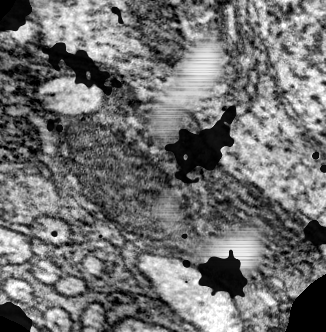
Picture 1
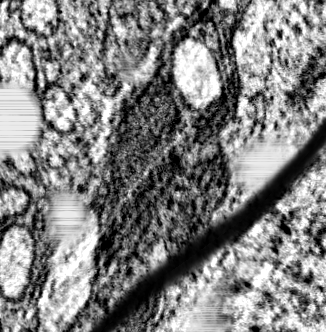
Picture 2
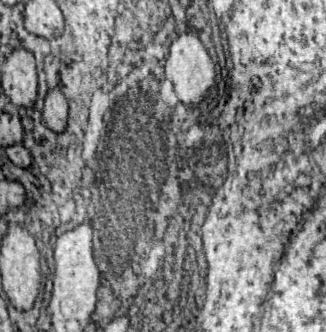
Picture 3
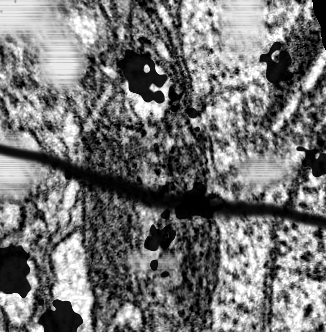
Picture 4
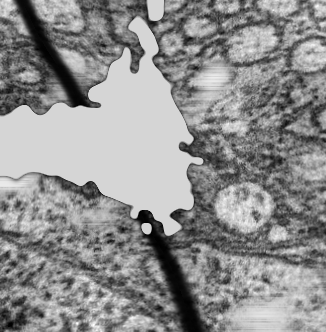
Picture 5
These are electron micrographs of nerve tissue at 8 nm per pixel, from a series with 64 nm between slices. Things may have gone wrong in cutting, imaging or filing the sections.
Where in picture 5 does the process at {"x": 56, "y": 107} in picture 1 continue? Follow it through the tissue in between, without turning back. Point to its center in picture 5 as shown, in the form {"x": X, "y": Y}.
{"x": 244, "y": 208}

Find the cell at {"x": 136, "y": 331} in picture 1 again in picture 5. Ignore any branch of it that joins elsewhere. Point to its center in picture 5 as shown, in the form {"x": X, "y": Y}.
{"x": 52, "y": 6}

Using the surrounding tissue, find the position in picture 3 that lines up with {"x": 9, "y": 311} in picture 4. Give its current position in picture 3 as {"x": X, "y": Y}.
{"x": 12, "y": 297}

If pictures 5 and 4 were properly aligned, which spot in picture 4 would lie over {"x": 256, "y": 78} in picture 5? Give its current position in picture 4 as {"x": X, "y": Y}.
{"x": 19, "y": 103}

